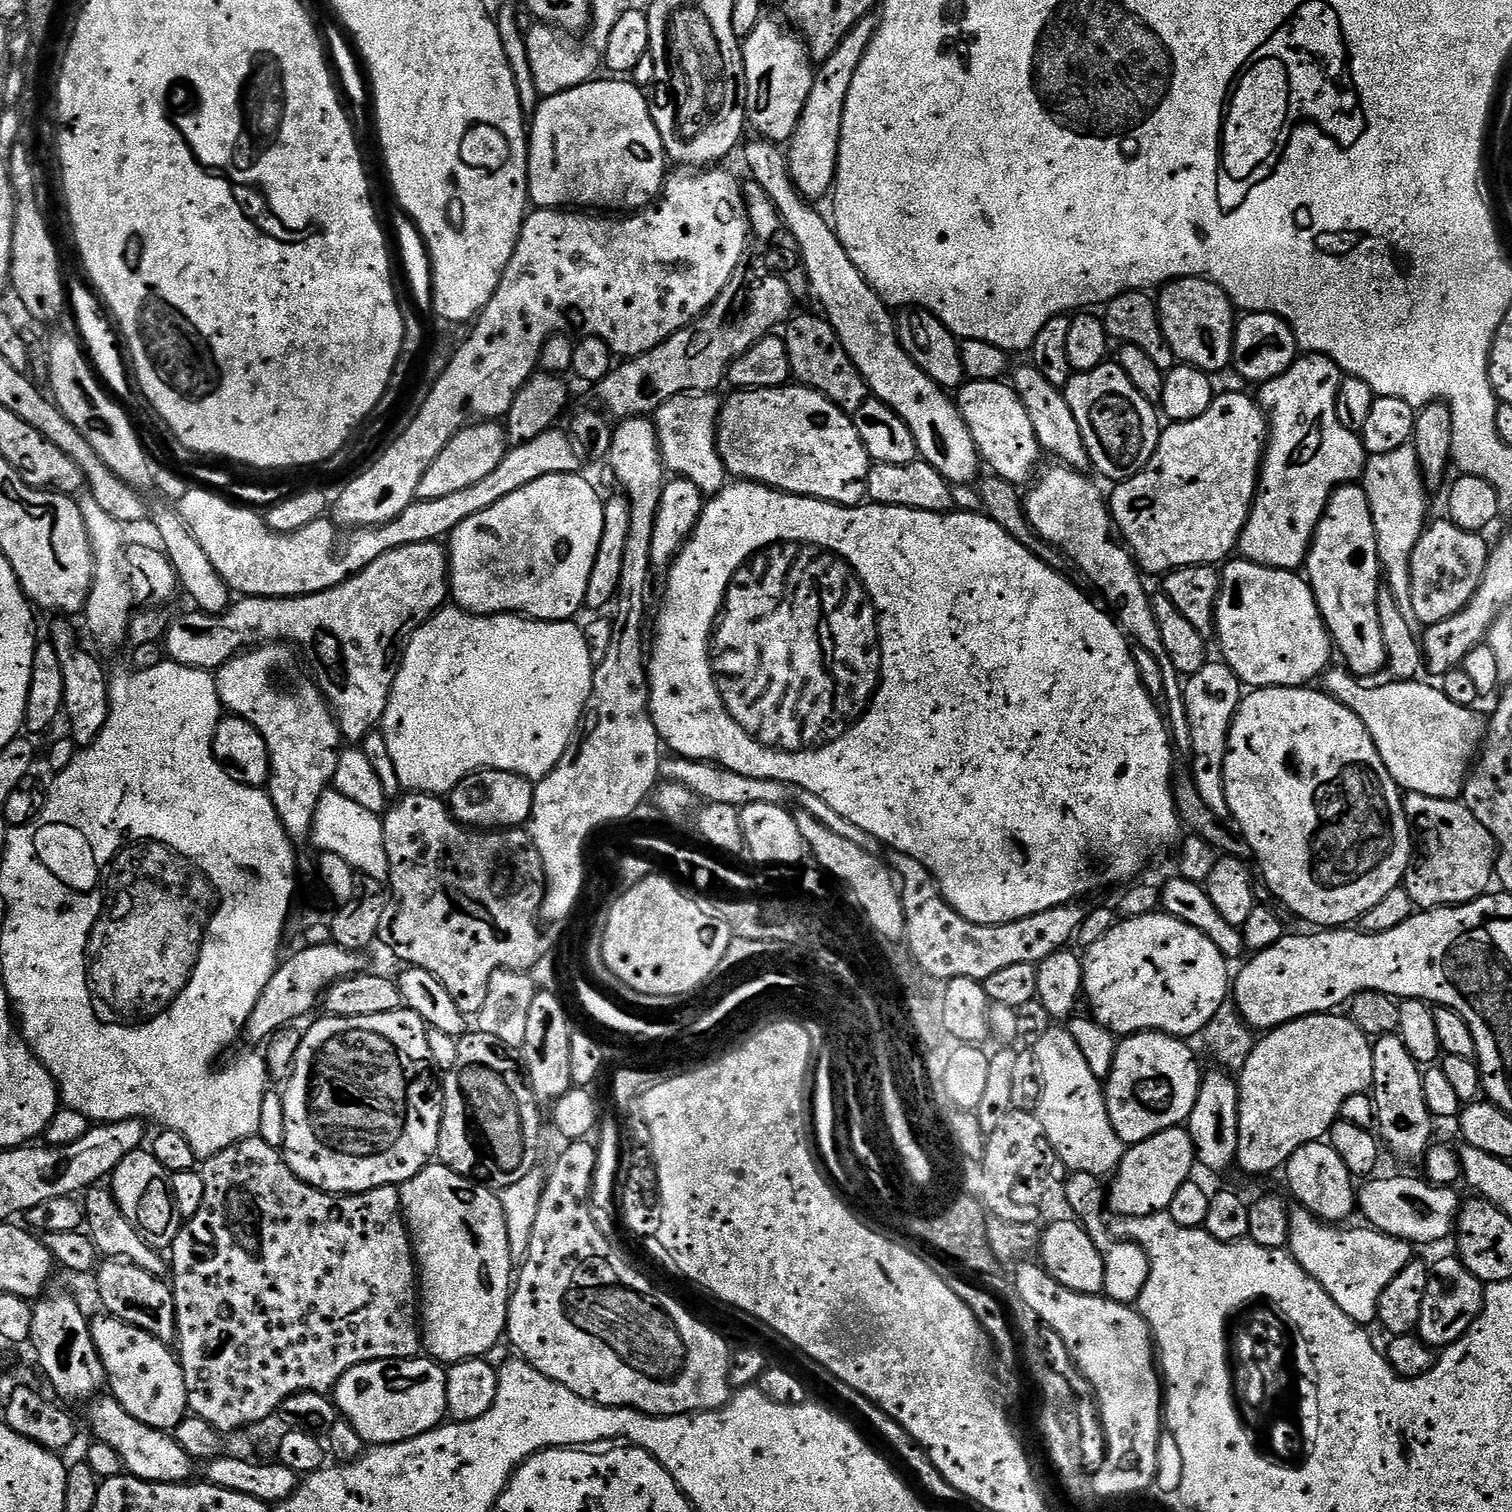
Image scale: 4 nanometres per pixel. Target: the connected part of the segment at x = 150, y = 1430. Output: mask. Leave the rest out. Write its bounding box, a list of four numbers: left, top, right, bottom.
[87,1395,193,1484]

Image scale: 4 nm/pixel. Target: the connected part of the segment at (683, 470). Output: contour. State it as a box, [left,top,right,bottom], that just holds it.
[654,394,730,498]

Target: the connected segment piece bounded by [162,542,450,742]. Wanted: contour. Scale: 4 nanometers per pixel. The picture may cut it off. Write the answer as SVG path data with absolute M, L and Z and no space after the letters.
M418 542L414 546L390 550L382 554L382 558L374 558L374 562L366 566L366 570L325 592L309 596L289 596L286 600L271 600L268 596L245 596L229 604L228 609L219 616L211 616L209 612L199 610L191 610L185 616L177 615L164 633L162 648L169 661L184 664L190 669L218 670L233 656L239 656L245 650L287 642L298 649L303 659L304 656L308 659L310 675L327 700L328 707L332 709L341 737L345 741L363 742L366 734L374 731L383 721L408 639L435 612L445 607L449 596L448 553L445 545L440 542Z

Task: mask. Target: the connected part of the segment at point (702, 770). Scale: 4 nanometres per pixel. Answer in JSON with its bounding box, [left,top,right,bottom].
[660,758,882,853]

